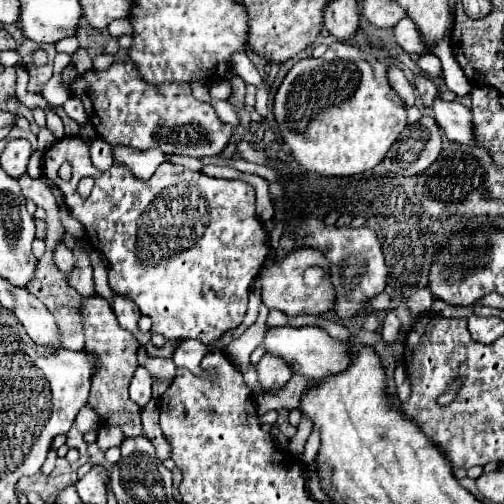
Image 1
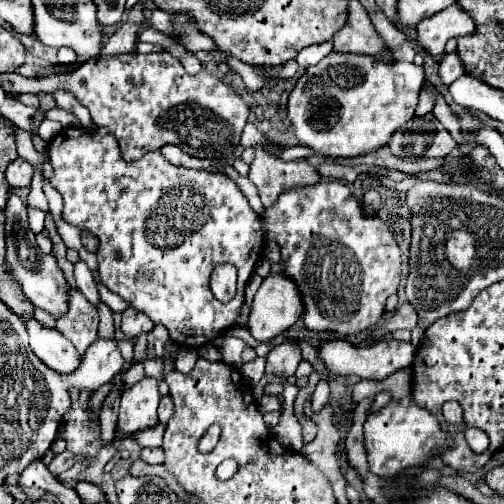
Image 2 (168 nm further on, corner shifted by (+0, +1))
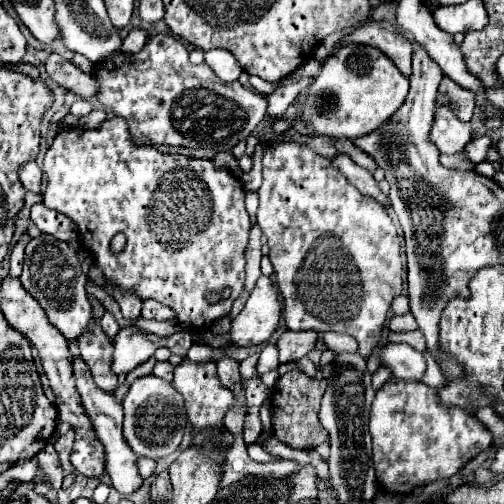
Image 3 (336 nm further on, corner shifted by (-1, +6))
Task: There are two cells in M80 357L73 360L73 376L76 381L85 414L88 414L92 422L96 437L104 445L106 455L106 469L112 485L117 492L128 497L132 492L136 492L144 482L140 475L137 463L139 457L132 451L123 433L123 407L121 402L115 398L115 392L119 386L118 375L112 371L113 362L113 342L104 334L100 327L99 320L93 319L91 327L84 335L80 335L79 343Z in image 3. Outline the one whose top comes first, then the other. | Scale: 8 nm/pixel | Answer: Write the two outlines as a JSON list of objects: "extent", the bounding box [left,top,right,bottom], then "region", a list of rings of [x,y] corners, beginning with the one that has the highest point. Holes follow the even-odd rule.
[{"extent":[77,319,119,395],"region":[[[93,319],[88,331],[80,335],[77,345],[94,383],[107,394],[115,395],[119,380],[118,375],[112,371],[113,342],[102,331],[98,319]]]},{"extent":[73,357,144,497],"region":[[[76,357],[73,360],[73,376],[76,381],[76,389],[78,390],[82,405],[85,408],[85,414],[88,414],[89,419],[92,422],[96,437],[104,445],[104,451],[106,455],[106,469],[112,485],[117,492],[123,496],[128,497],[132,492],[136,492],[144,482],[140,475],[137,463],[139,463],[139,457],[132,451],[128,441],[123,433],[123,407],[121,402],[116,400],[115,395],[107,394],[102,391],[94,380],[92,379],[91,372],[87,364],[85,364],[82,357]]]}]

